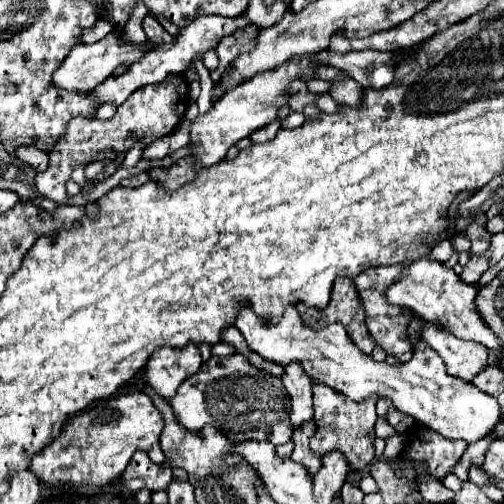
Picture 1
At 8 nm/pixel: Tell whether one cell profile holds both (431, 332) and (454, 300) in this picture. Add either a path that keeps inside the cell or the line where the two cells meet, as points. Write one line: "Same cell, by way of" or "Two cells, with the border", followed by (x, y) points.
Two cells, with the border (423, 320), (439, 323), (445, 330), (451, 331), (456, 337), (480, 343), (488, 351)

